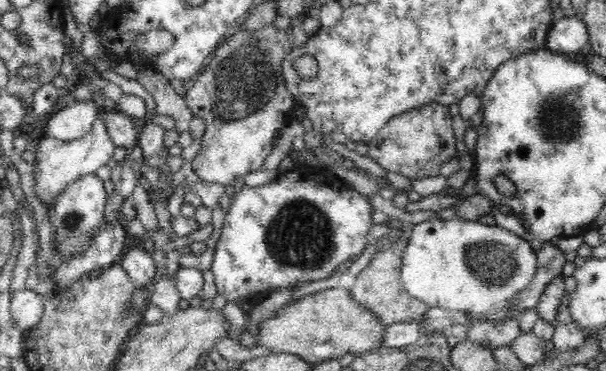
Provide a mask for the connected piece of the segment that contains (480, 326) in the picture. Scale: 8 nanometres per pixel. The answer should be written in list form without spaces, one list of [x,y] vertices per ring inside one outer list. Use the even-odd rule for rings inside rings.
[[[517,319],[507,320],[504,324],[493,322],[471,321],[468,324],[468,339],[489,350],[510,345],[521,334]]]

